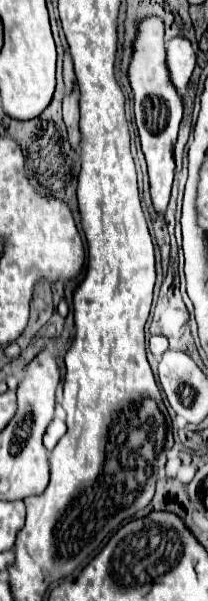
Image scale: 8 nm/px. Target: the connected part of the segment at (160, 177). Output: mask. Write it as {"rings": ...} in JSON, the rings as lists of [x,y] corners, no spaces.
{"rings":[[[149,16],[139,24],[139,36],[135,40],[135,52],[129,66],[129,82],[135,92],[135,120],[149,170],[149,194],[155,212],[161,216],[165,214],[171,196],[171,184],[175,172],[173,146],[177,142],[177,130],[183,116],[181,96],[171,86],[171,80],[167,80],[165,58],[167,58],[167,50],[163,40],[163,22],[155,16]]]}

